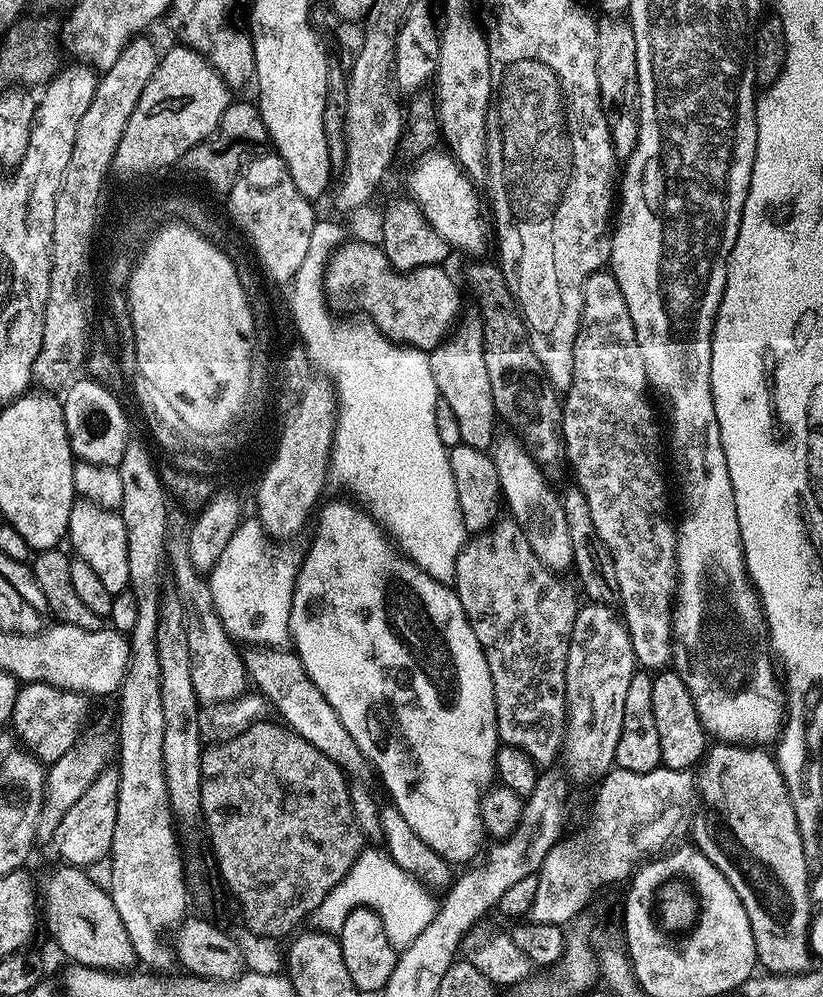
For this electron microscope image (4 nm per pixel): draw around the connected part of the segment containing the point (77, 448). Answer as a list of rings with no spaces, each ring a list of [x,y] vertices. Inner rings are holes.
[[[83,379],[69,383],[63,393],[65,396],[62,396],[66,434],[70,438],[73,457],[77,461],[85,460],[98,466],[119,468],[122,454],[125,453],[126,446],[130,442],[128,420],[124,417],[125,405],[121,404],[116,397],[111,396],[95,380]]]

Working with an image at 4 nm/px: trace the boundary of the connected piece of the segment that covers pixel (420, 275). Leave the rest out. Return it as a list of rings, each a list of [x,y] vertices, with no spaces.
[[[353,239],[341,243],[327,257],[324,295],[333,313],[361,312],[361,317],[375,324],[388,340],[409,348],[431,350],[449,335],[461,311],[460,292],[444,270],[431,264],[399,272],[388,261],[383,247]]]

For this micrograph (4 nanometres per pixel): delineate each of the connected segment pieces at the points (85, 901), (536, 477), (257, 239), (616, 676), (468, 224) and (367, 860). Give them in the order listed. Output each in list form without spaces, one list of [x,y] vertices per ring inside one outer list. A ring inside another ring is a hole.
[[[60,866],[42,888],[42,904],[48,910],[48,924],[56,934],[56,944],[69,957],[69,961],[102,968],[106,972],[123,972],[137,963],[134,946],[130,946],[130,934],[114,910],[111,895],[88,877],[89,873],[75,866]]]
[[[515,438],[497,439],[494,444],[494,459],[498,470],[500,495],[503,503],[510,511],[511,519],[526,534],[526,542],[530,542],[530,550],[538,554],[538,558],[552,572],[564,574],[573,567],[574,542],[570,542],[570,526],[566,526],[566,514],[558,492],[548,483],[549,477],[543,468],[539,468],[534,458],[529,455],[524,445]]]
[[[275,154],[249,160],[237,176],[227,200],[237,226],[252,243],[251,251],[263,275],[287,285],[306,259],[306,250],[310,250],[310,238],[314,234],[317,219],[312,209],[313,201],[307,200],[298,186],[294,186],[294,178],[290,178],[286,162],[282,162],[282,158]]]
[[[588,602],[577,611],[574,618],[574,630],[566,658],[566,702],[568,703],[568,723],[564,729],[564,747],[562,761],[568,776],[576,784],[599,782],[616,762],[618,738],[622,738],[622,710],[626,706],[626,690],[630,678],[638,671],[636,655],[624,627],[623,619],[612,613],[606,604]]]
[[[443,151],[435,152],[423,155],[426,157],[417,164],[412,174],[413,195],[420,199],[424,217],[453,249],[480,254],[490,244],[492,230],[485,201],[483,204],[472,182],[473,177],[464,171],[454,156]]]
[[[365,847],[354,866],[350,866],[350,870],[342,878],[342,882],[338,882],[338,886],[334,886],[334,890],[330,890],[330,894],[326,894],[324,901],[316,907],[310,920],[311,923],[316,923],[313,925],[321,932],[339,934],[342,922],[346,922],[354,909],[369,908],[376,912],[378,918],[382,918],[384,933],[388,935],[393,946],[403,950],[410,942],[414,942],[414,938],[418,938],[418,934],[422,934],[422,930],[426,930],[426,926],[430,926],[438,904],[435,899],[432,901],[428,897],[428,888],[403,872],[387,851],[380,849],[379,852],[376,848],[379,847]]]

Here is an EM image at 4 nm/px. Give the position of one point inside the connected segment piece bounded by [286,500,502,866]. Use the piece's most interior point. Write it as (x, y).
(390, 647)

